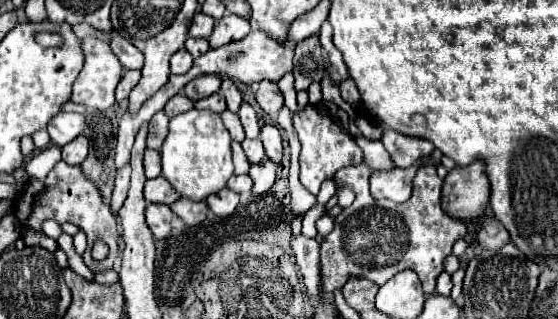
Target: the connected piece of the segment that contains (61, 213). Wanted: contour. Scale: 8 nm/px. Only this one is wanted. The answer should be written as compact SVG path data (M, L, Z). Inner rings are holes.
M59 161L51 173L45 177L45 181L29 181L27 187L25 187L25 195L19 199L19 213L17 217L21 219L23 225L31 227L31 229L39 229L43 219L55 219L59 223L63 221L69 221L73 225L77 225L85 235L87 235L87 249L83 253L83 261L85 265L91 265L93 263L93 257L91 257L91 249L93 248L93 241L99 237L103 239L111 253L105 261L99 261L99 269L95 271L107 271L107 269L113 269L113 263L117 259L117 221L115 221L115 215L111 213L109 205L103 203L97 187L85 179L81 175L81 167L73 167L73 165L67 165L65 161Z

